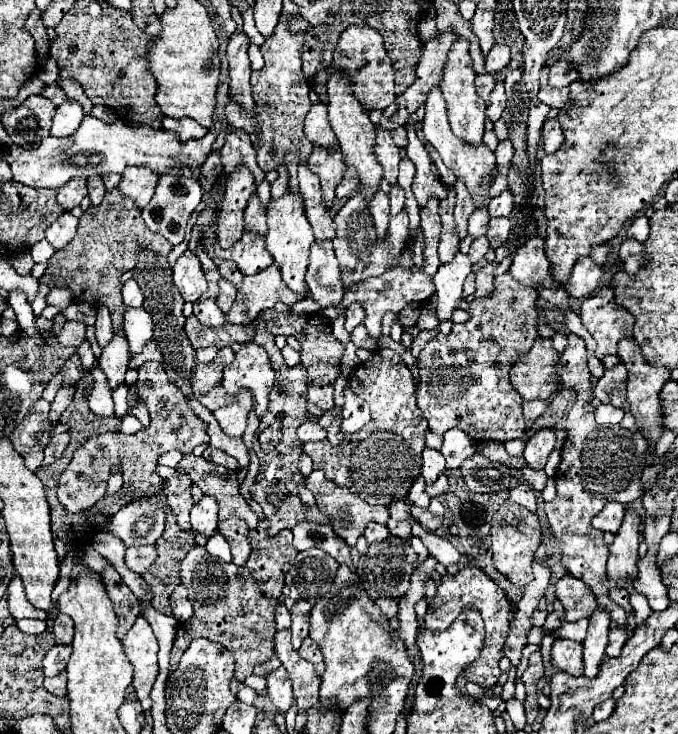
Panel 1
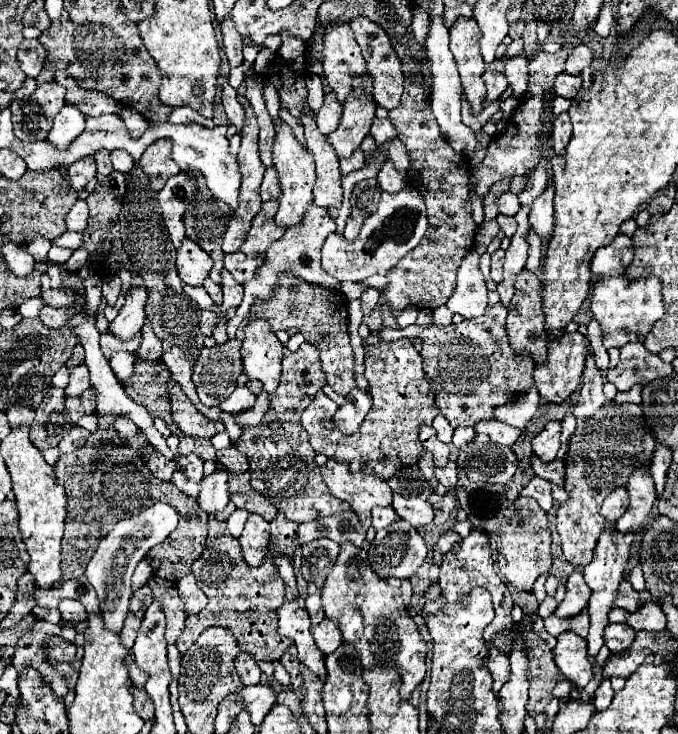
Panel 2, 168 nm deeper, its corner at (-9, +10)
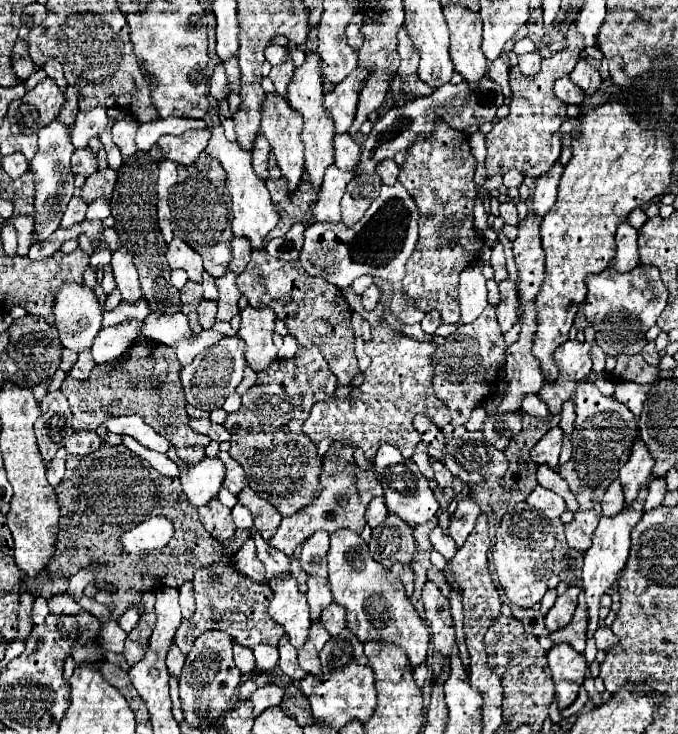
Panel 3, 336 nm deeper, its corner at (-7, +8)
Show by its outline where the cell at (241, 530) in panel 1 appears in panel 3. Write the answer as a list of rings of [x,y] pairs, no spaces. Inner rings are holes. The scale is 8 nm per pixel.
[[[248,536],[246,542],[242,544],[242,548],[234,554],[234,564],[236,564],[238,572],[246,574],[248,578],[252,578],[252,580],[256,580],[256,582],[266,582],[264,566],[262,566],[262,562],[258,560],[256,546],[254,546],[252,536]]]

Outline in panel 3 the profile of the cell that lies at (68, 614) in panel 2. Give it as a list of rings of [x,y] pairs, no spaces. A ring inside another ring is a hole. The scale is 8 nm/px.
[[[56,594],[54,598],[48,600],[48,608],[52,614],[78,614],[80,612],[80,604],[72,598],[68,598],[66,594]]]

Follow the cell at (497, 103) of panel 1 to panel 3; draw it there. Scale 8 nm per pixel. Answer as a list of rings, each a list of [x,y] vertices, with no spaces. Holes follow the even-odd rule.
[[[536,52],[522,54],[522,56],[518,56],[518,66],[520,66],[524,76],[532,76],[540,70],[540,60],[542,60],[542,56],[536,54]]]

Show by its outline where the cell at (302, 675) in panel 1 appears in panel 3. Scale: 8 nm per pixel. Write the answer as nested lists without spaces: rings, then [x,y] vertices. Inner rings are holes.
[[[292,574],[272,580],[270,588],[274,592],[274,598],[268,612],[272,614],[272,620],[286,630],[292,646],[300,650],[308,642],[308,632],[312,626],[306,596],[300,594],[298,582],[292,578]]]

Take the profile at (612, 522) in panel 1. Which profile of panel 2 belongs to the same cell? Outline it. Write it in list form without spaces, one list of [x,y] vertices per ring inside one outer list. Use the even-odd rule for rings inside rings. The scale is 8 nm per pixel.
[[[616,488],[602,504],[600,514],[612,522],[616,522],[628,508],[628,492],[626,488]]]

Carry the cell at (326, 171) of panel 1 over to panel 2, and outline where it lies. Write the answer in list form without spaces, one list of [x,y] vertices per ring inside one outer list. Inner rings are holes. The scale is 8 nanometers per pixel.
[[[366,72],[366,80],[354,80],[354,92],[346,100],[344,116],[336,132],[328,134],[328,142],[334,146],[338,156],[350,156],[356,146],[366,138],[374,120],[376,102],[372,100],[372,76]]]

